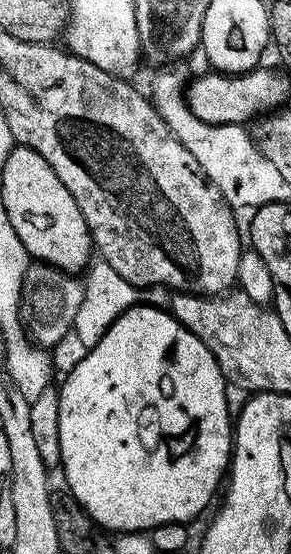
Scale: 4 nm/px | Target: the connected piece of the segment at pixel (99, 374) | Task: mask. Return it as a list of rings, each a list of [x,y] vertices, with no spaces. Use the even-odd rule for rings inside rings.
[[[146,303],[126,309],[112,323],[109,331],[105,331],[105,335],[97,344],[82,354],[84,357],[72,367],[71,374],[64,379],[63,385],[58,386],[61,403],[61,470],[63,469],[63,477],[67,480],[66,488],[71,496],[76,497],[80,507],[94,519],[100,529],[115,535],[142,533],[174,521],[191,523],[191,520],[214,499],[215,492],[218,489],[220,492],[231,460],[233,413],[227,408],[228,382],[213,351],[209,351],[209,347],[205,347],[205,343],[201,343],[201,339],[197,339],[193,331],[186,329],[174,313],[166,308],[163,309],[158,309],[155,305],[146,305]]]

